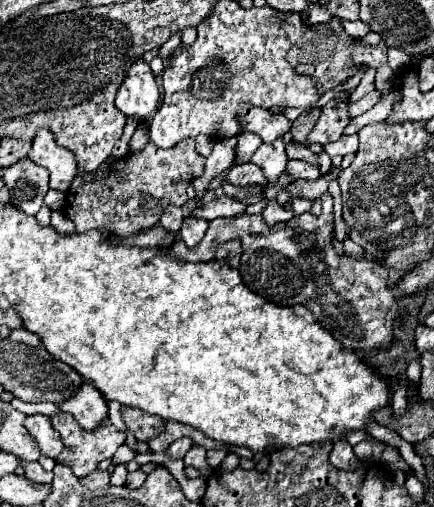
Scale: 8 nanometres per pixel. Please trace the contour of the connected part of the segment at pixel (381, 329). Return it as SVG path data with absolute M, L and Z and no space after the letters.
M326 192L320 202L322 214L318 218L306 212L276 226L268 226L260 214L216 218L210 222L204 240L196 248L188 248L182 240L176 240L170 246L170 254L188 262L212 260L218 242L240 238L244 248L240 274L252 292L278 306L310 306L314 302L312 314L346 350L366 352L388 346L392 342L392 322L398 308L396 296L388 284L388 272L376 260L354 260L334 252L330 242L334 226L332 196Z

